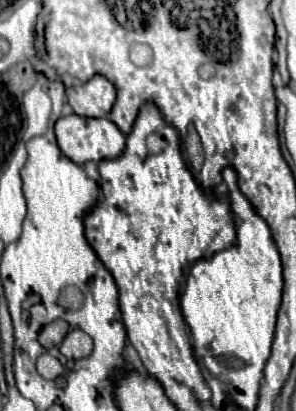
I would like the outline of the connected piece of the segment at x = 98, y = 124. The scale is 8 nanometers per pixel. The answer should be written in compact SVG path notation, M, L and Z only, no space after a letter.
M70 113L70 115L60 117L56 121L56 139L58 139L62 153L78 165L84 165L86 161L114 159L114 155L122 153L124 143L126 143L126 135L110 119L106 119L106 117L98 117L98 119L80 117L76 113Z

